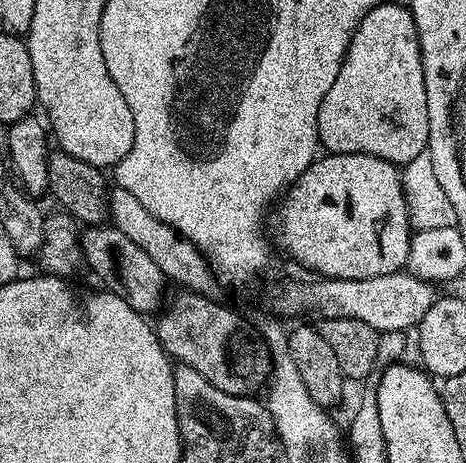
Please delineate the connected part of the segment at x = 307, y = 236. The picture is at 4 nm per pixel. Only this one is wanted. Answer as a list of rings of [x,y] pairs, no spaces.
[[[367,154],[319,156],[281,195],[277,206],[279,244],[315,275],[368,280],[372,276],[397,274],[406,265],[412,231],[402,191],[402,175],[393,162]]]

